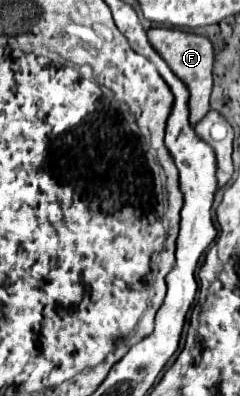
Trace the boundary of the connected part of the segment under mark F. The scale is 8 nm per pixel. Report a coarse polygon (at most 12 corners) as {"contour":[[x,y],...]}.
{"contour":[[148,30],[154,50],[190,90],[190,118],[210,110],[214,50],[192,32]]}

